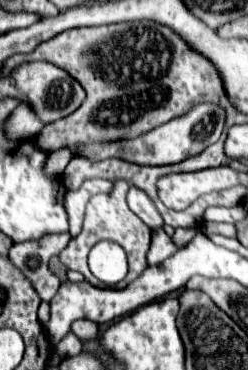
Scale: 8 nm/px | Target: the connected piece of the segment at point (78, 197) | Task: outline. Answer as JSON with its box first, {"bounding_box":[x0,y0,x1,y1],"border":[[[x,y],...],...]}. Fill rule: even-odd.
{"bounding_box":[65,179,103,235],"border":[[[87,179],[79,189],[69,191],[65,195],[65,207],[69,209],[69,221],[73,225],[71,229],[75,229],[75,235],[81,233],[83,217],[85,217],[85,205],[87,205],[89,197],[95,193],[103,193],[103,187],[95,187],[95,179]]]}

